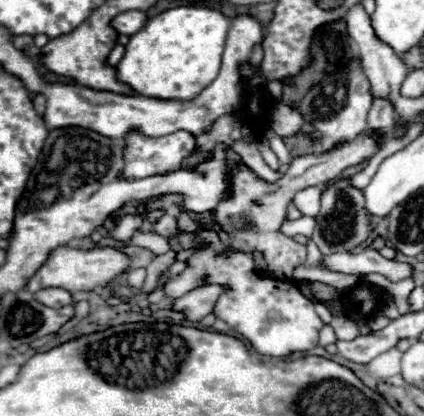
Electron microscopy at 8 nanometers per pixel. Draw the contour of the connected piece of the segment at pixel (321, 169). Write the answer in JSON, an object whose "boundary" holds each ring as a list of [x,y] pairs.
{"boundary":[[[358,135],[354,141],[350,143],[342,143],[338,145],[334,151],[328,153],[314,153],[314,155],[304,155],[304,157],[296,157],[290,165],[290,169],[284,173],[284,177],[276,183],[266,183],[264,179],[260,179],[252,169],[248,167],[236,167],[234,163],[228,161],[230,173],[232,173],[232,193],[226,201],[222,201],[216,211],[214,217],[216,221],[230,233],[230,241],[228,245],[238,249],[238,251],[262,251],[264,257],[282,257],[284,265],[278,265],[280,271],[274,271],[276,275],[288,275],[288,269],[294,269],[296,265],[304,265],[306,261],[306,247],[301,243],[296,243],[290,237],[284,237],[278,227],[286,217],[286,207],[290,205],[292,197],[310,185],[320,185],[324,181],[332,181],[336,179],[344,169],[358,165],[362,159],[370,159],[374,153],[378,151],[376,139],[372,135]]]}

